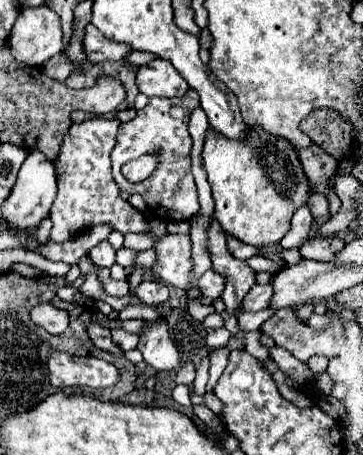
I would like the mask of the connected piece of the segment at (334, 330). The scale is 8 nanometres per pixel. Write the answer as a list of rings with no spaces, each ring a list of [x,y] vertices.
[[[295,309],[275,311],[275,315],[261,325],[261,331],[271,335],[279,347],[287,349],[299,361],[309,361],[309,357],[313,357],[313,355],[325,355],[325,357],[333,359],[333,357],[341,355],[341,351],[345,347],[345,329],[337,317],[333,317],[331,323],[323,331],[317,331],[305,319],[301,319]]]

